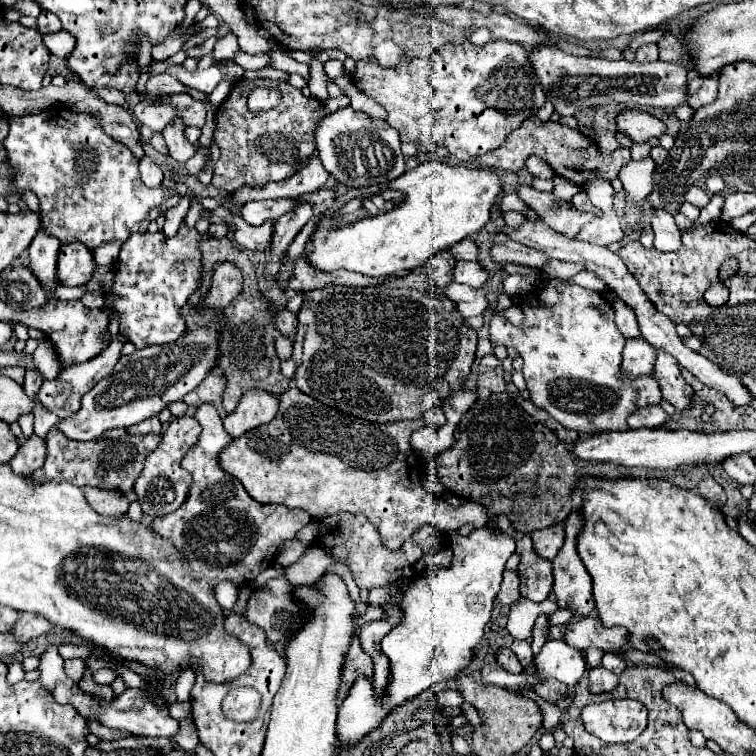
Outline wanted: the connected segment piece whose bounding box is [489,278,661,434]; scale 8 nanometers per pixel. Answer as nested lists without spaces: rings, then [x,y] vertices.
[[[547,280],[545,286],[535,290],[533,294],[519,298],[519,308],[525,314],[521,326],[511,324],[503,316],[491,316],[489,320],[489,340],[493,344],[501,344],[505,348],[515,348],[523,358],[523,376],[527,382],[527,390],[531,392],[531,402],[545,412],[549,412],[557,422],[567,426],[569,430],[595,434],[609,430],[627,430],[627,418],[643,406],[653,406],[661,402],[661,388],[653,374],[639,378],[627,378],[621,372],[621,352],[625,338],[615,326],[615,314],[611,302],[583,286],[567,284],[565,280]]]

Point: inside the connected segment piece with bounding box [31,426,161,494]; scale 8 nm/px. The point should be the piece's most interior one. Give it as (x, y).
(111, 464)

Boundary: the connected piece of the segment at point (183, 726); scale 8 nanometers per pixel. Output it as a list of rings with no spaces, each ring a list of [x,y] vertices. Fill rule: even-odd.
[[[191,718],[179,722],[179,732],[173,736],[173,742],[179,744],[179,748],[185,750],[185,752],[195,750],[195,746],[199,744],[199,736],[195,734],[195,726],[193,726]]]

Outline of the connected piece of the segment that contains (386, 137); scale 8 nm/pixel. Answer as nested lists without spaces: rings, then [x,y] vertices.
[[[351,106],[325,114],[319,120],[315,128],[315,144],[323,168],[347,188],[387,184],[405,172],[399,132],[381,120],[373,120],[365,112],[353,110]]]

